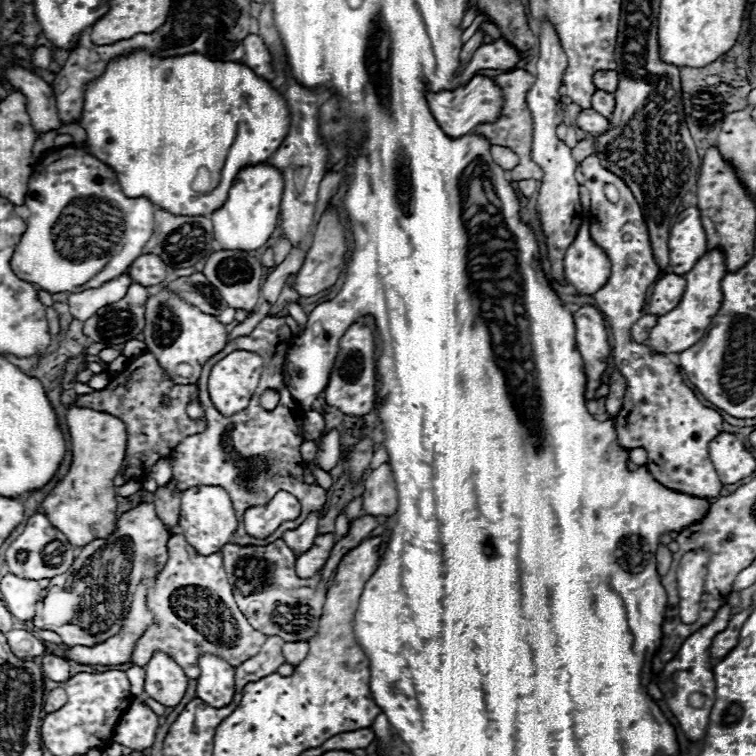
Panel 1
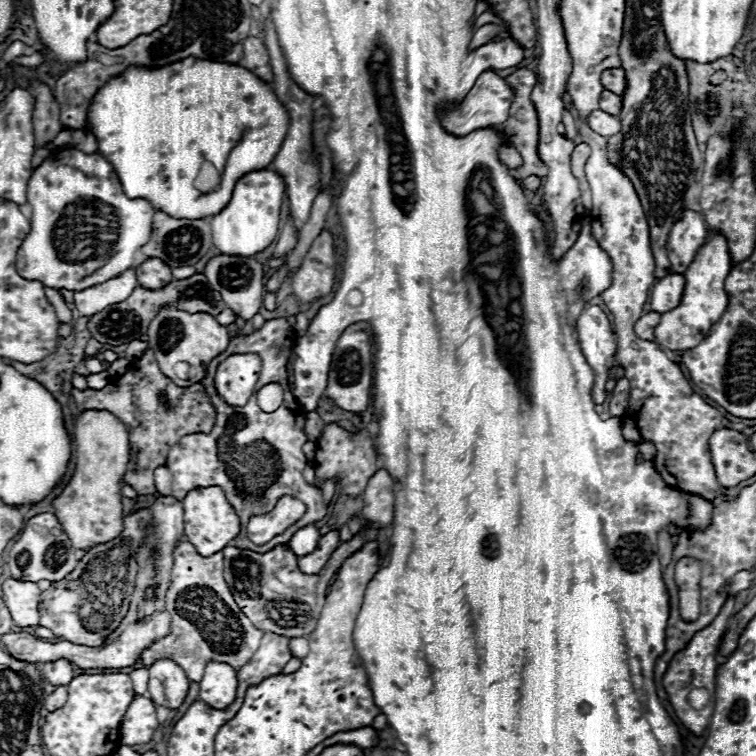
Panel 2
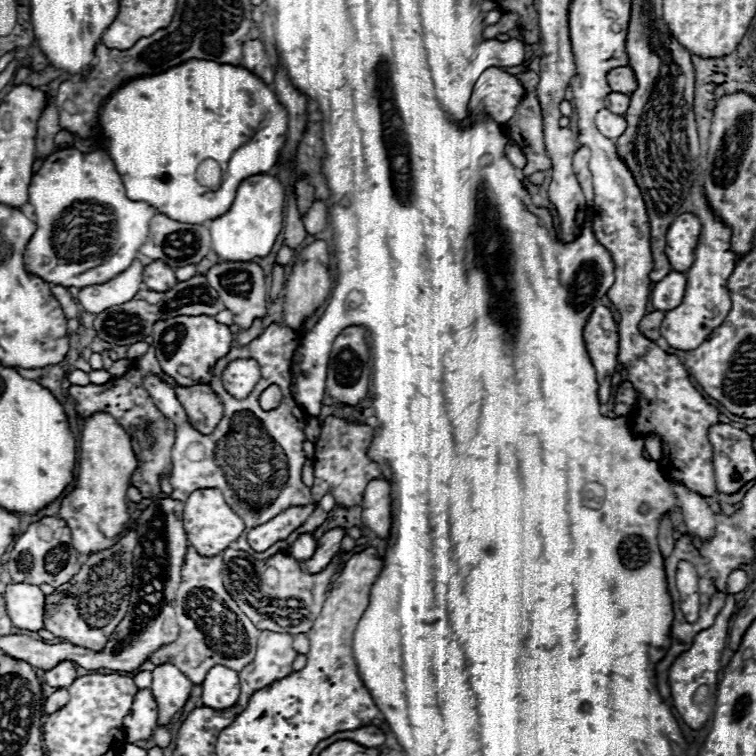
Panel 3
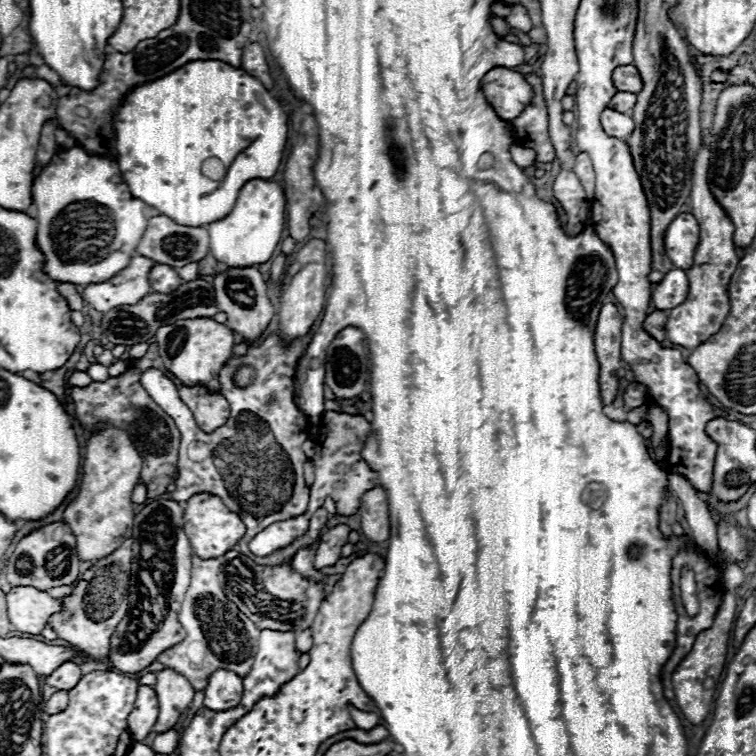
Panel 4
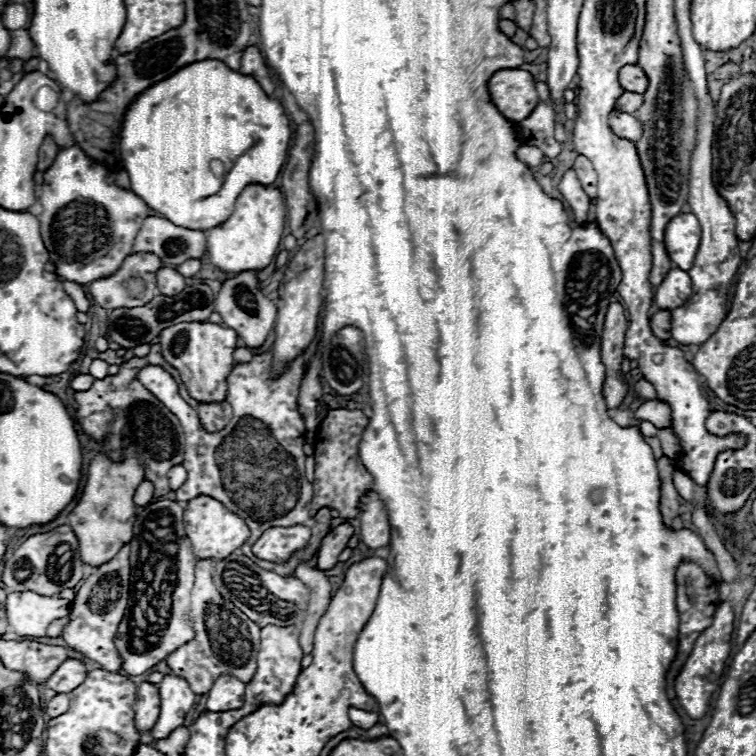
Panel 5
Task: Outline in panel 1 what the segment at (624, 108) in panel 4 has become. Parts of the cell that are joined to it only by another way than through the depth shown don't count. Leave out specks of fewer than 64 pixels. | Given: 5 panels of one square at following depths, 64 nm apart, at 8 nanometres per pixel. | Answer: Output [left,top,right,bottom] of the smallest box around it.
[592,90,614,116]

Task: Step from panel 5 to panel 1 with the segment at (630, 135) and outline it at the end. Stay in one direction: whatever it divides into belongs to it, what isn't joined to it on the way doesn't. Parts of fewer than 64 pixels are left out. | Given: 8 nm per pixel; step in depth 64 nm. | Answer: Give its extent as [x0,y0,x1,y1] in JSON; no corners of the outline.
[576,110,608,134]

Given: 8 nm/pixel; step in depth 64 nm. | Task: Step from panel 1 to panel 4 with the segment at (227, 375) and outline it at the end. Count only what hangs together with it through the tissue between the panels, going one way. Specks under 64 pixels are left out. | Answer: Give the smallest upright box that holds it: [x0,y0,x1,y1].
[234,366,256,388]

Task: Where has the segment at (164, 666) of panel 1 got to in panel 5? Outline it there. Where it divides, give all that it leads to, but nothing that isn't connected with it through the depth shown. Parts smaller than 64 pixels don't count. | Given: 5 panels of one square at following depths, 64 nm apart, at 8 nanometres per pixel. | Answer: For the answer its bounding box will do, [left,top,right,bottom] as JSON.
[150,674,196,738]

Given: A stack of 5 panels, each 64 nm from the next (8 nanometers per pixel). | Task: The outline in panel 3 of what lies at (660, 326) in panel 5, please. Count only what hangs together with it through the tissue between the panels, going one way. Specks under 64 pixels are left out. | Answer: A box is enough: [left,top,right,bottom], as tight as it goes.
[638,312,664,340]

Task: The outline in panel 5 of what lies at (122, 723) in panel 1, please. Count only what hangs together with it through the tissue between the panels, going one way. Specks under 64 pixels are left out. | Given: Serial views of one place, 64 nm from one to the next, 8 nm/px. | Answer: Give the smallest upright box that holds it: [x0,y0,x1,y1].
[134,682,160,732]

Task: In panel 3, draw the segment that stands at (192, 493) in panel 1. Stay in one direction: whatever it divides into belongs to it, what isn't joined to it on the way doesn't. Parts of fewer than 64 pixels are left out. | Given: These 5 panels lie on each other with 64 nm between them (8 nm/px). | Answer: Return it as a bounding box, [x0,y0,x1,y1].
[184,488,244,556]

